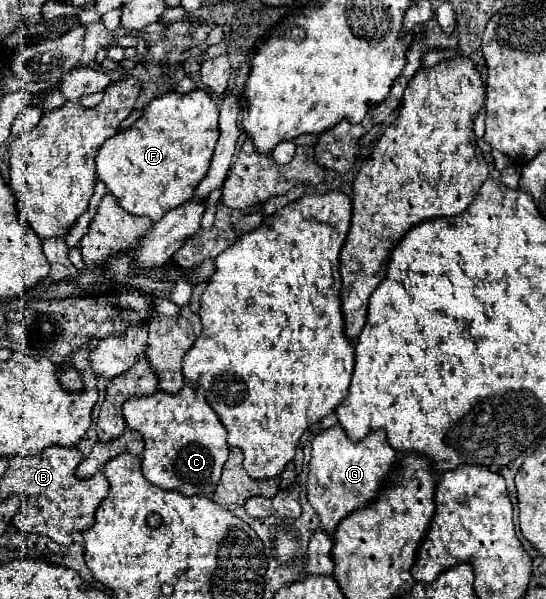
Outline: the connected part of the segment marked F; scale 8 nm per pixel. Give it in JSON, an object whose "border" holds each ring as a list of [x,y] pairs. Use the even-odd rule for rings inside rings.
{"border":[[[194,90],[188,94],[166,92],[162,96],[156,96],[146,106],[144,116],[132,128],[118,132],[100,146],[96,154],[96,172],[98,178],[106,182],[108,192],[118,200],[118,204],[126,212],[134,216],[148,216],[152,222],[158,222],[168,210],[192,198],[196,184],[200,184],[200,180],[208,172],[216,140],[218,140],[218,104],[208,92],[204,90]]]}

